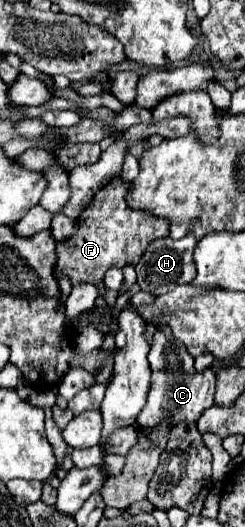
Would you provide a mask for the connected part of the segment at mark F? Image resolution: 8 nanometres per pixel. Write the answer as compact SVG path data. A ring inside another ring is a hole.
M112 178L106 186L102 186L88 208L78 216L78 232L66 242L56 244L56 266L54 276L68 276L70 284L98 284L104 280L108 268L124 268L136 266L138 258L144 254L146 246L152 240L168 236L168 222L164 218L154 218L154 214L146 214L142 210L130 210L126 204L126 194L130 190L130 182L120 178Z

